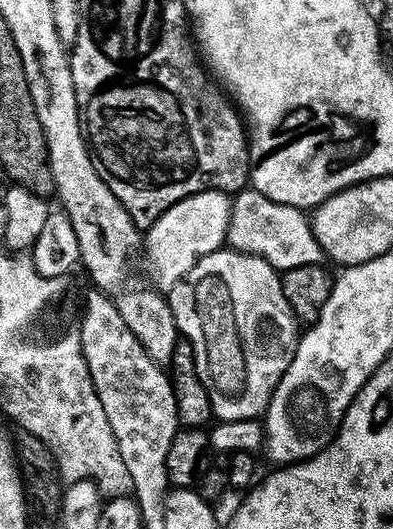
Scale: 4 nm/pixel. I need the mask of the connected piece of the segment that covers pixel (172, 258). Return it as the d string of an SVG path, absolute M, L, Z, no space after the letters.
M205 190L172 204L172 208L168 208L153 224L145 227L145 273L159 291L168 292L201 258L214 250L223 249L229 230L231 203L231 195L220 190Z

